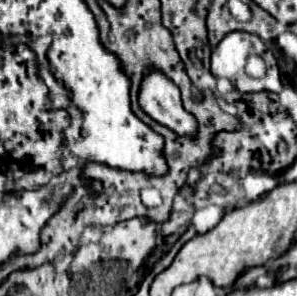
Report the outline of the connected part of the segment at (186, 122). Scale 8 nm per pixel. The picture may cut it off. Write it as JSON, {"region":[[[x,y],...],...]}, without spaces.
{"region":[[[149,68],[143,74],[137,98],[147,116],[179,136],[193,136],[197,132],[197,120],[181,106],[179,88],[161,70]]]}

